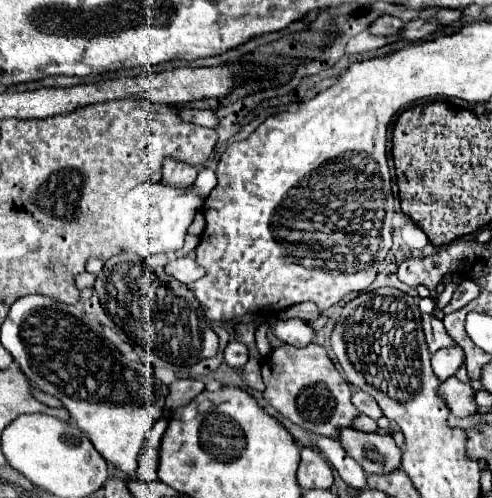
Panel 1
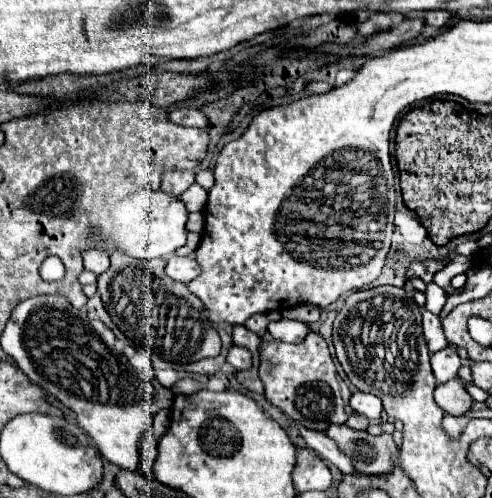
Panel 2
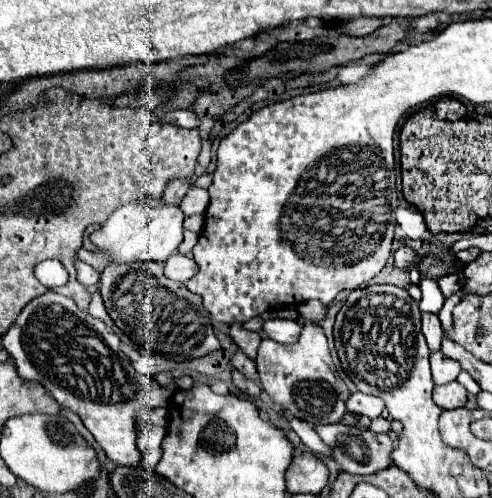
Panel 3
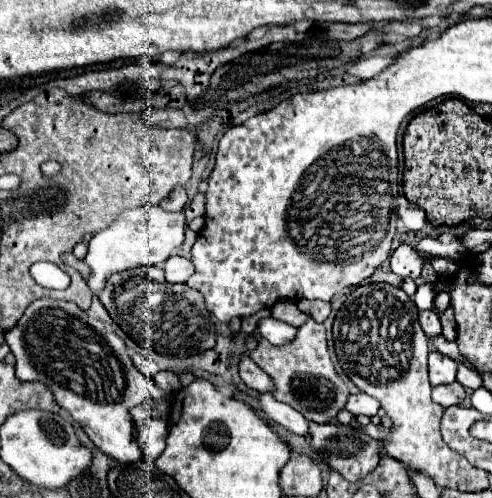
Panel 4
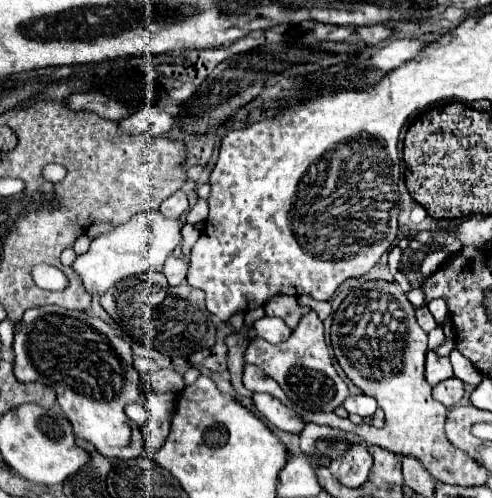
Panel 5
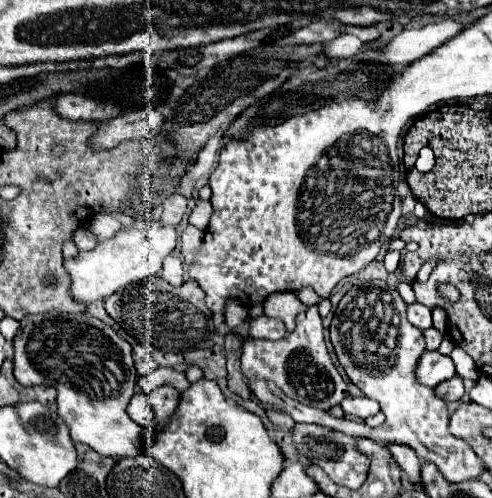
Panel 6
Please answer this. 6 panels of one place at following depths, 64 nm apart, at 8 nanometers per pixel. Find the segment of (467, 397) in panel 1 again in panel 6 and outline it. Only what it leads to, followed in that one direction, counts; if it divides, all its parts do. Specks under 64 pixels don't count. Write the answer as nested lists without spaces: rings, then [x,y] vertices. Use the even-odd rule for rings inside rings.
[[[458,376],[450,378],[450,380],[444,380],[440,382],[436,388],[434,388],[436,396],[440,396],[442,400],[446,402],[452,402],[452,400],[460,400],[464,396],[464,386],[462,386],[462,380]]]

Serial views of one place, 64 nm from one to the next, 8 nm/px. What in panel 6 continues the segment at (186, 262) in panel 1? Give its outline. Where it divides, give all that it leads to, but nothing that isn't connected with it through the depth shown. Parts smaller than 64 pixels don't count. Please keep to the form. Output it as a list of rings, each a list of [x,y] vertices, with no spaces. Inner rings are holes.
[[[166,256],[158,276],[162,280],[166,280],[168,284],[172,284],[172,286],[180,286],[184,282],[184,264],[182,264],[182,260],[176,258],[176,256]]]

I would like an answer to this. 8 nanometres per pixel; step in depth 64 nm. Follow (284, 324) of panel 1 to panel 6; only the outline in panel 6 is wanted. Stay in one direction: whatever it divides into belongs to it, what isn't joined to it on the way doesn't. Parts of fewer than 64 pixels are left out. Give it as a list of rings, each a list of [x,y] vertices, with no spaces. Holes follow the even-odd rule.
[[[258,316],[248,320],[250,326],[250,338],[262,338],[262,340],[280,340],[286,336],[286,328],[282,320],[268,318],[268,316]]]

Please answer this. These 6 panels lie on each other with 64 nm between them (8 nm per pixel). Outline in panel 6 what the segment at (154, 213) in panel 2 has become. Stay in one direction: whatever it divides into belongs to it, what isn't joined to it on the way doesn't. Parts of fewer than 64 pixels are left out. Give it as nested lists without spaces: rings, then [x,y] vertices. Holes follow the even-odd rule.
[[[136,220],[134,224],[122,228],[112,238],[98,242],[90,252],[78,252],[78,256],[64,260],[64,270],[70,276],[70,296],[76,302],[90,304],[96,300],[106,300],[118,290],[124,290],[128,284],[142,282],[150,276],[156,276],[162,268],[162,260],[178,244],[176,228],[162,226],[160,222]]]

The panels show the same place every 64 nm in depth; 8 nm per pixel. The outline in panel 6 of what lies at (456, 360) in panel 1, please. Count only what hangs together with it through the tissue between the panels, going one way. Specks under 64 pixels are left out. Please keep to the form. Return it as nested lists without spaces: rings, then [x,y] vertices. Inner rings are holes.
[[[426,350],[416,364],[414,376],[420,384],[434,388],[442,380],[456,376],[456,368],[454,368],[454,362],[450,356],[444,356],[438,350]]]

